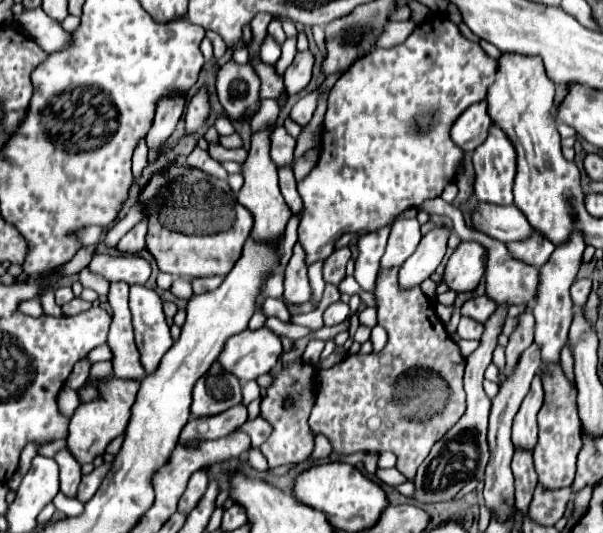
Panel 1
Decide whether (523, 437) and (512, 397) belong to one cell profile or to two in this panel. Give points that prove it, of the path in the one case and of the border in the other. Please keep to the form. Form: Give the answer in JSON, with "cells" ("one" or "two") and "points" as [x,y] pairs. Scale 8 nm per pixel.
{"cells":"two","points":[[515,448],[511,438],[513,420],[516,413],[520,410],[524,397],[530,392],[532,379],[538,373]]}

